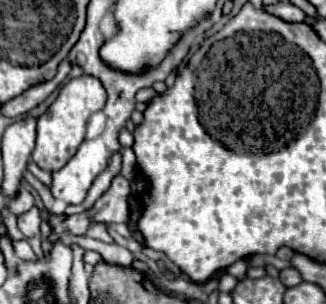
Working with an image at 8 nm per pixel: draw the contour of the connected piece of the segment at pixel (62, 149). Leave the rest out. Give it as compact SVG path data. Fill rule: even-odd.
M83 74L79 78L69 80L61 88L55 102L37 120L37 144L33 150L33 162L39 168L49 170L49 172L55 172L61 166L65 166L75 154L75 150L79 148L79 144L85 140L89 116L101 110L105 106L105 100L107 100L107 92L103 84L99 82L99 78L91 78L89 74Z

